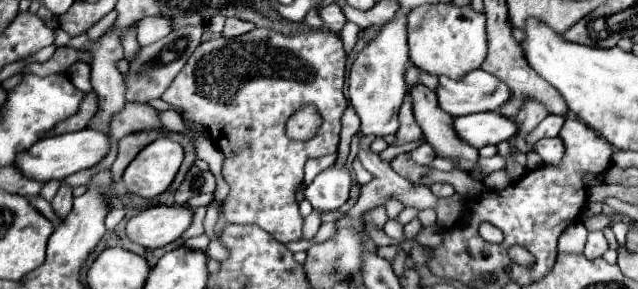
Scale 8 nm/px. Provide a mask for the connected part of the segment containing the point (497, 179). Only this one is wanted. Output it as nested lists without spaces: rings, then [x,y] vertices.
[[[499,170],[499,172],[495,172],[495,174],[489,174],[489,176],[483,180],[483,184],[485,184],[489,190],[501,190],[501,188],[509,186],[511,180],[509,180],[509,176],[505,174],[505,170]]]

